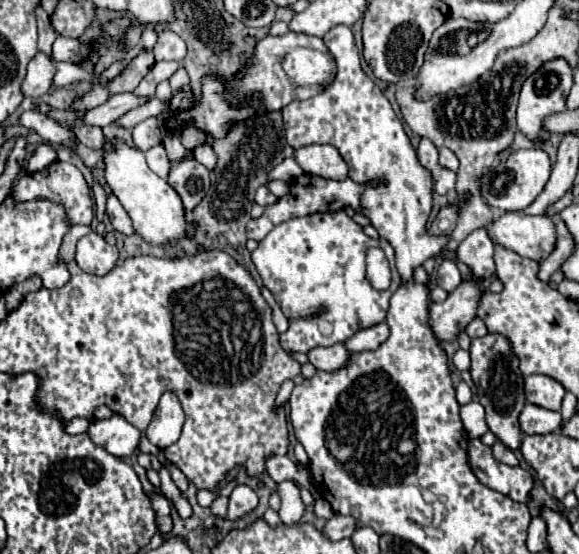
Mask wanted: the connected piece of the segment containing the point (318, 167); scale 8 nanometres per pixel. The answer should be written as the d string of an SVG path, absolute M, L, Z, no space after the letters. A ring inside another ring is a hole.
M309 144L295 150L295 162L305 174L341 180L347 178L347 166L341 162L341 154L331 144Z

